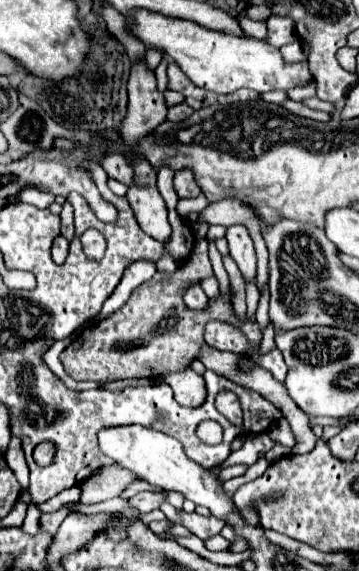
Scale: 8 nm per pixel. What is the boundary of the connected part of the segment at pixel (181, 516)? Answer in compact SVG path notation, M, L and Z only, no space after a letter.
M163 502L161 504L161 510L165 512L167 520L177 522L177 524L183 524L191 534L195 534L201 540L207 540L211 536L217 536L221 532L221 528L223 528L223 522L221 520L215 520L215 516L213 515L205 517L197 514L197 512L193 512L193 514L187 514L183 510L177 512L169 502Z

